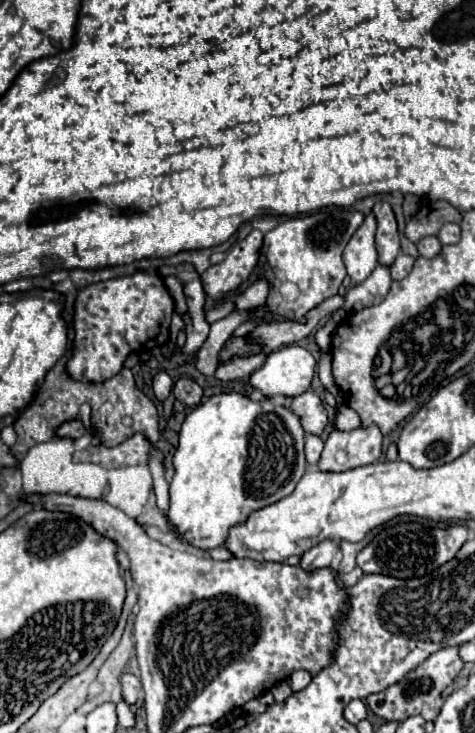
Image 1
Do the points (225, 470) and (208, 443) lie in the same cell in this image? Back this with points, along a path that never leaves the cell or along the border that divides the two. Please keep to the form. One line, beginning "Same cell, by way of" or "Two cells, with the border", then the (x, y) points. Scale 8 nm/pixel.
Same cell, by way of (216, 455)

